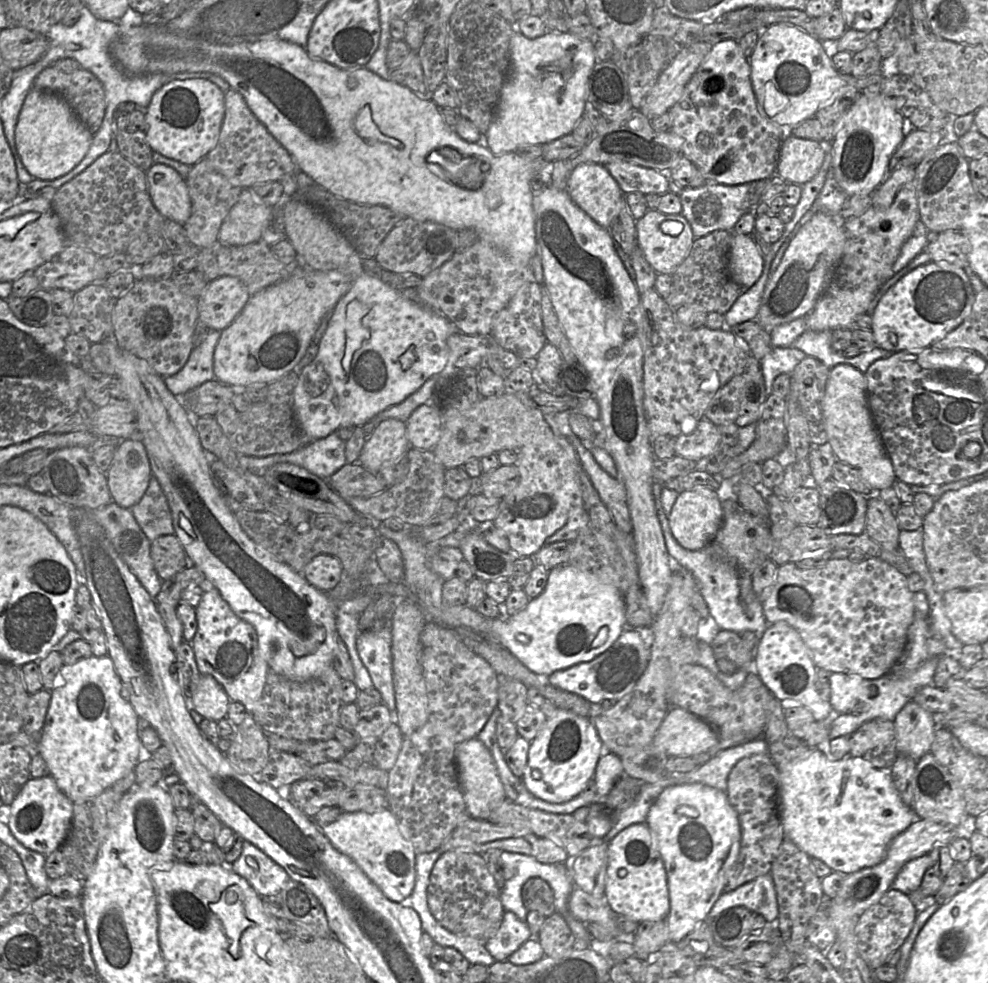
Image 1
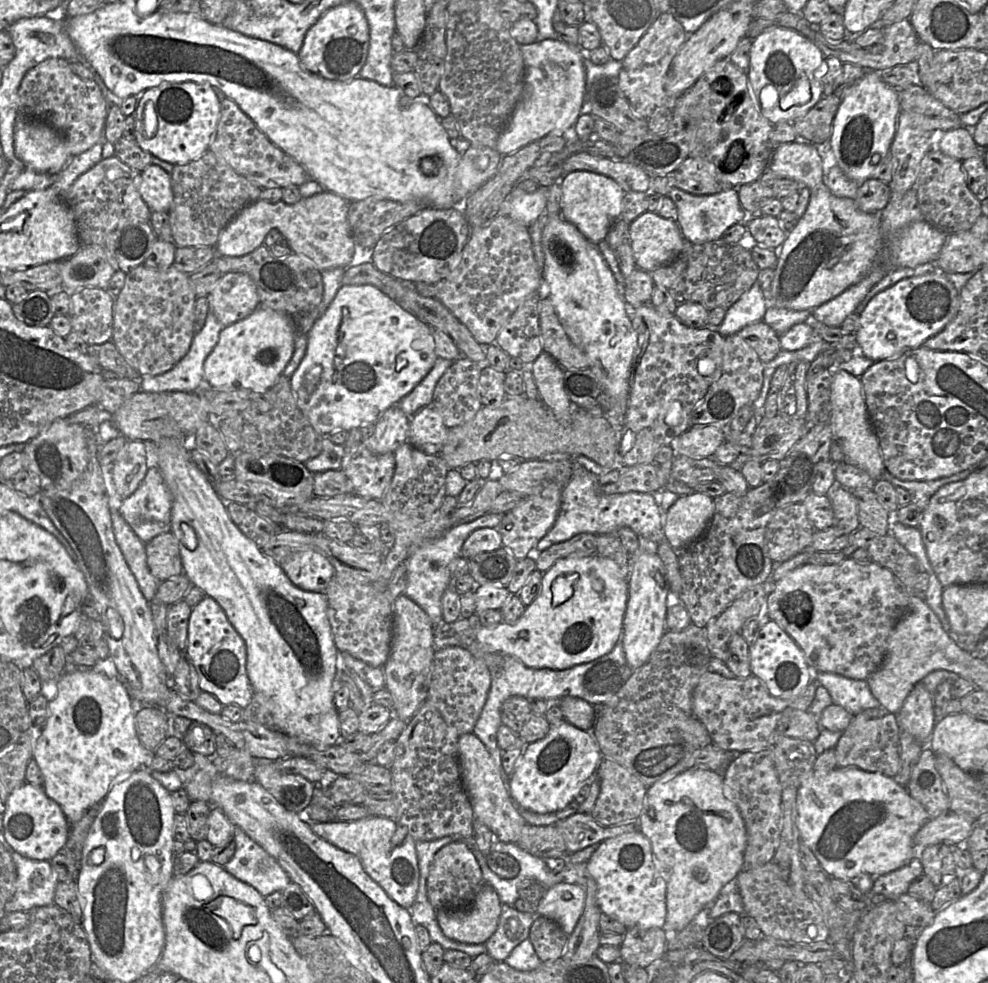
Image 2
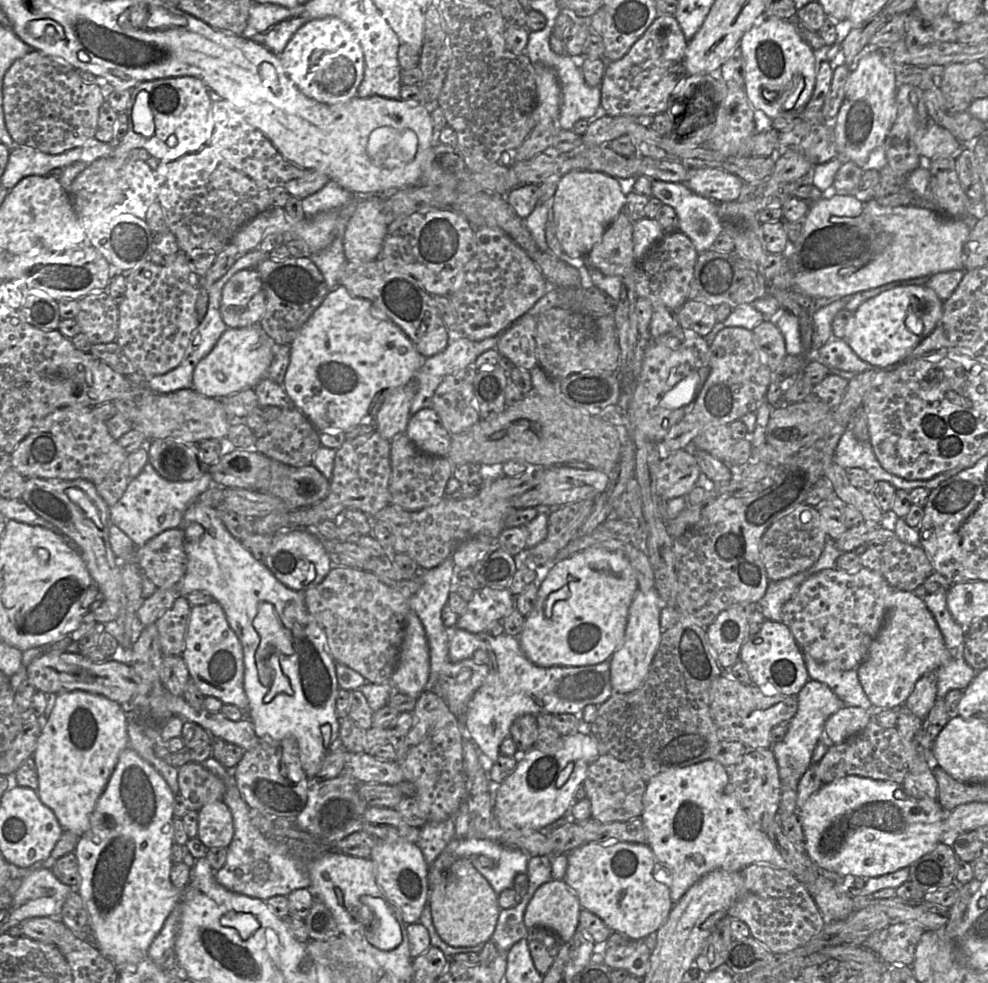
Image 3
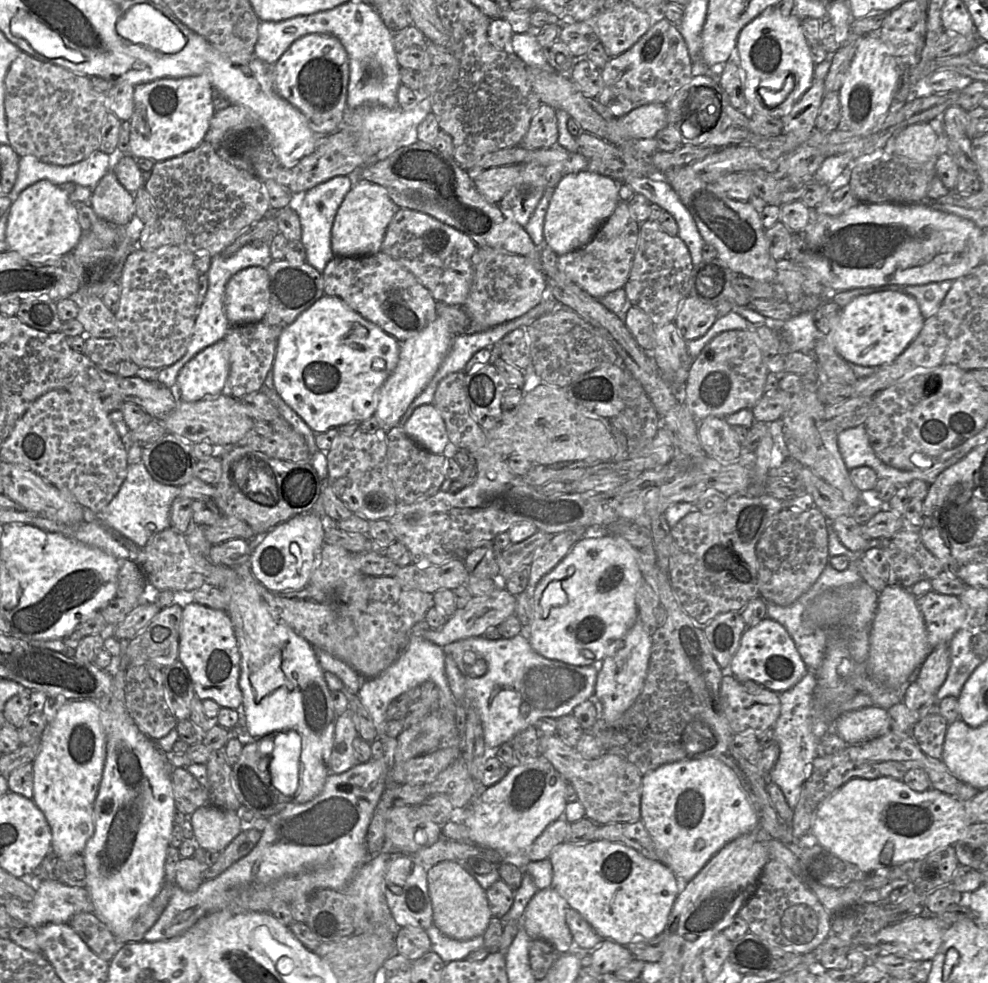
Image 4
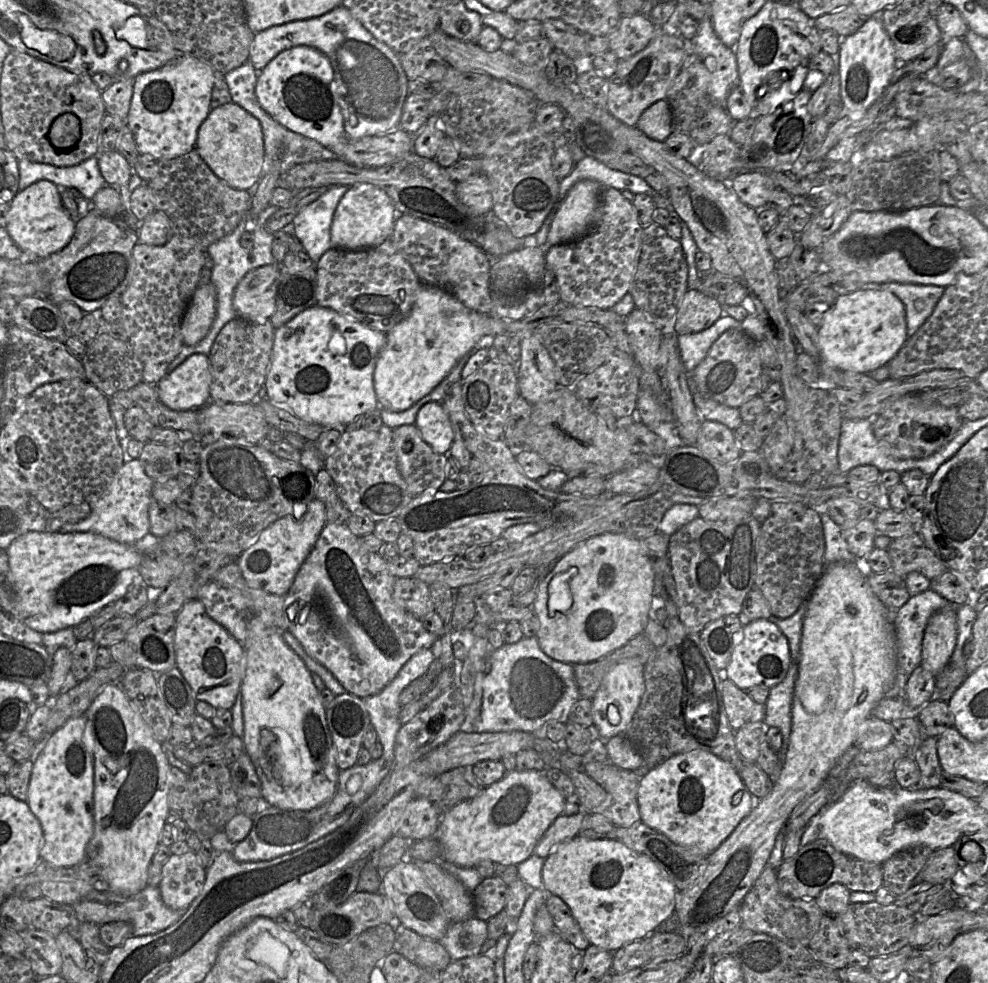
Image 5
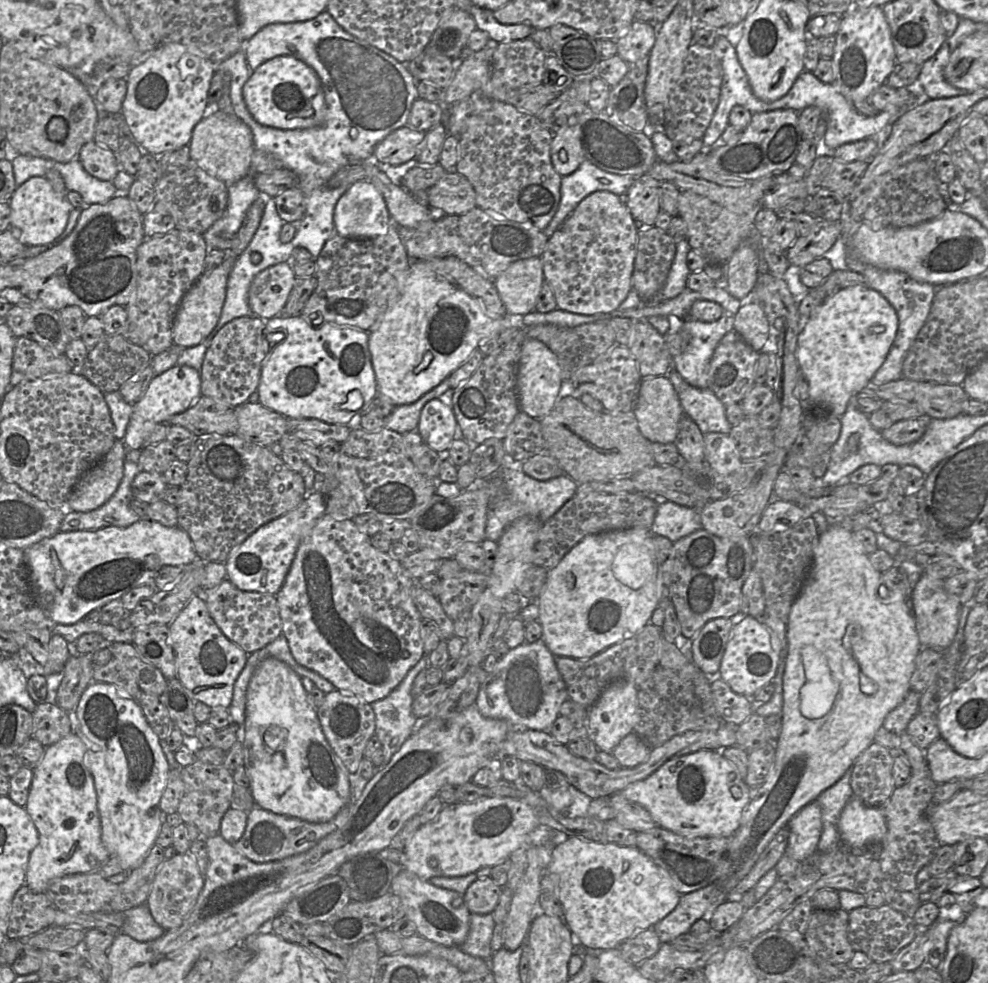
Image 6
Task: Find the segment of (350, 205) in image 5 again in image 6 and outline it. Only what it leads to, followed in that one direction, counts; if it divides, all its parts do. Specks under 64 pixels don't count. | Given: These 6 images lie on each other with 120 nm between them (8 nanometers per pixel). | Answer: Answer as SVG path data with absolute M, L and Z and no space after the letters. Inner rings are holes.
M357 181L338 199L333 214L335 234L367 239L387 233L392 224L381 193L369 181Z

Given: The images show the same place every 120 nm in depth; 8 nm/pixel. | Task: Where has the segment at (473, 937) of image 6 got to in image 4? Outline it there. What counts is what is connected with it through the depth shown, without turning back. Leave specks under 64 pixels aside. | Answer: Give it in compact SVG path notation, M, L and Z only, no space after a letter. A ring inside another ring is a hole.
M434 923L426 932L431 942L431 951L438 954L445 963L464 960L471 952L484 947L483 936L455 940L443 934Z

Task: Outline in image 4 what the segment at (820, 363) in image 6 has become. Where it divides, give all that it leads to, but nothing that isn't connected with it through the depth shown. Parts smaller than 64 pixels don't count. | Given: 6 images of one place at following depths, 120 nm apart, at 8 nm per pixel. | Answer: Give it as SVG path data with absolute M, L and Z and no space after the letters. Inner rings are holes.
M878 291L860 295L831 319L828 339L848 363L880 367L895 360L923 328L923 318L915 298L899 291Z

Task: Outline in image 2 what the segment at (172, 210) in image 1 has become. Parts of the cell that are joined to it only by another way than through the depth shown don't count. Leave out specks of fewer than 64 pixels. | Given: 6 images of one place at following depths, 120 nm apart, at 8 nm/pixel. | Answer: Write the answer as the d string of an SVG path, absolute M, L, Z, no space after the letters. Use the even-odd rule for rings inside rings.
M150 164L140 172L139 192L152 212L168 212L173 203L171 174Z

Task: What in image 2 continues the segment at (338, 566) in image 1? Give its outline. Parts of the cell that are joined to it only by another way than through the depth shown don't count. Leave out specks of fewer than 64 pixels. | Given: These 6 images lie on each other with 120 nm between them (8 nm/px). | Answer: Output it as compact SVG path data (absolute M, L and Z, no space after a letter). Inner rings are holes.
M315 550L297 552L279 564L289 579L306 591L325 592L335 575L330 560Z

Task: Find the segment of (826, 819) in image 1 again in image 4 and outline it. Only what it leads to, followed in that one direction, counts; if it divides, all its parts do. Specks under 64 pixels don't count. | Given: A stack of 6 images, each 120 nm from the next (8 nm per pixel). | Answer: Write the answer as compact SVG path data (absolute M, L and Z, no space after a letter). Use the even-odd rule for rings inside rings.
M892 777L852 778L818 805L810 833L835 856L873 873L954 845L971 824L964 802L932 787L917 792Z

